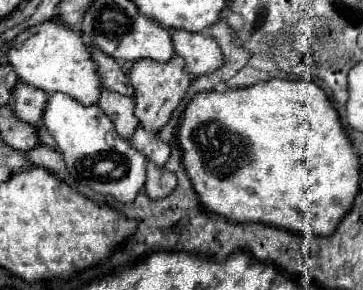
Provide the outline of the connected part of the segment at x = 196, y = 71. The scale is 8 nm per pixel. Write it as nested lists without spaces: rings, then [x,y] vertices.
[[[176,29],[172,31],[172,39],[176,43],[176,55],[186,59],[188,73],[198,77],[224,65],[224,53],[210,35]]]

